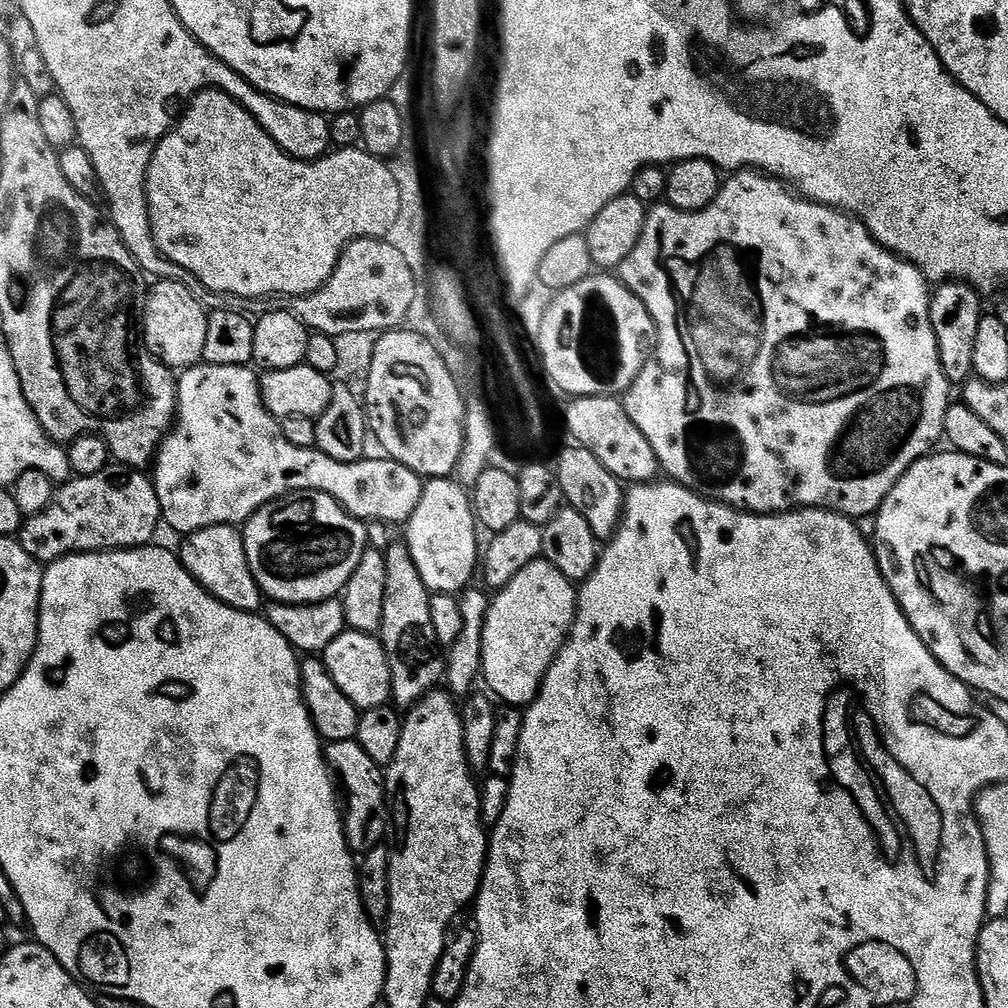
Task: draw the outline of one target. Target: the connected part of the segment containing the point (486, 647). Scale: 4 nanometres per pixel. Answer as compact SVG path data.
M543 558L530 562L522 574L516 575L505 588L499 589L491 597L482 638L482 680L488 683L487 691L497 701L504 700L500 702L508 706L527 706L535 700L544 675L550 670L554 658L572 631L572 624L576 620L577 599L577 585L568 580L562 570Z

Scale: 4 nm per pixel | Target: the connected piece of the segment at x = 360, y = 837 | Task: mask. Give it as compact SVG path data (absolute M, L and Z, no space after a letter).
M333 740L323 745L324 760L332 773L339 791L342 793L342 815L344 833L348 847L356 854L367 854L381 847L380 840L386 836L386 825L390 820L388 792L384 788L385 769L362 750L356 740Z

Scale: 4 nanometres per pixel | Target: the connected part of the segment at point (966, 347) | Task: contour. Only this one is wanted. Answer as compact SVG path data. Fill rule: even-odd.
M944 282L931 293L930 322L934 326L934 338L938 338L938 358L949 385L963 386L973 379L974 338L978 334L978 322L982 315L980 309L981 293L968 284Z

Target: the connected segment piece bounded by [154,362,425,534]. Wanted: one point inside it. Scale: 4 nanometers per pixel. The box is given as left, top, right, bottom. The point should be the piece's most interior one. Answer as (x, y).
(226, 457)

